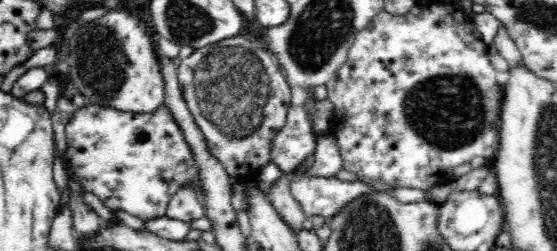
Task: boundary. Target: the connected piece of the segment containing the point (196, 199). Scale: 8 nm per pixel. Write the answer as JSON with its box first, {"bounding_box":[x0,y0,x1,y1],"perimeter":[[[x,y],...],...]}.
{"bounding_box":[167,183,205,223],"perimeter":[[[190,183],[180,187],[167,206],[168,217],[190,223],[205,216],[202,196]]]}

